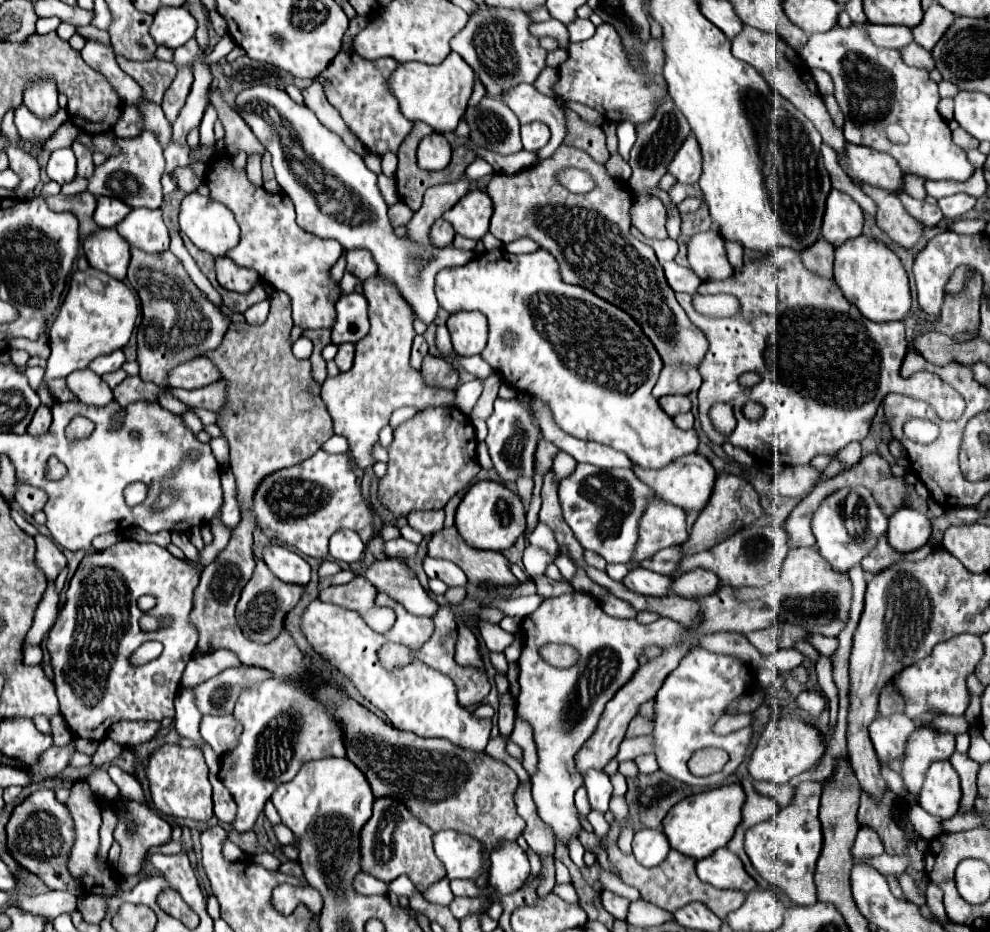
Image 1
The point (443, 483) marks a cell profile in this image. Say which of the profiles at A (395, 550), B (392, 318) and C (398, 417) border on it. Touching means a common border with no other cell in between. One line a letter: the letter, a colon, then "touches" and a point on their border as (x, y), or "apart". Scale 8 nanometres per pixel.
A: apart
B: touches (437, 407)
C: touches (405, 420)

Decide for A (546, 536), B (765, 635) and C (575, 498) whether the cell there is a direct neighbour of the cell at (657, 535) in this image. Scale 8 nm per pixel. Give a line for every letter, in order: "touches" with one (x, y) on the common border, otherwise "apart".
A: apart
B: apart
C: touches (637, 527)

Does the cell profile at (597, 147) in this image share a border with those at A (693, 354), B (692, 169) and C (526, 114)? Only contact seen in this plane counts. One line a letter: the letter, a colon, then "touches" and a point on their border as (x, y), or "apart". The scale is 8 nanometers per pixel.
A: touches (585, 152)
B: apart
C: touches (567, 127)

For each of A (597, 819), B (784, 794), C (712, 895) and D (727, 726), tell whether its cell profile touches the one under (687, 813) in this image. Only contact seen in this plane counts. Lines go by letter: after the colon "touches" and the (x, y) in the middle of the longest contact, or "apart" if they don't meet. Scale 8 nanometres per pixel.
A: apart
B: apart
C: touches (683, 853)
D: apart

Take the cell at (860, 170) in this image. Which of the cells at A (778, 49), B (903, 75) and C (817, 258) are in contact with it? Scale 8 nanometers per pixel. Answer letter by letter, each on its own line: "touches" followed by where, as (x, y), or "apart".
A: touches (843, 151)
B: touches (882, 151)
C: apart

